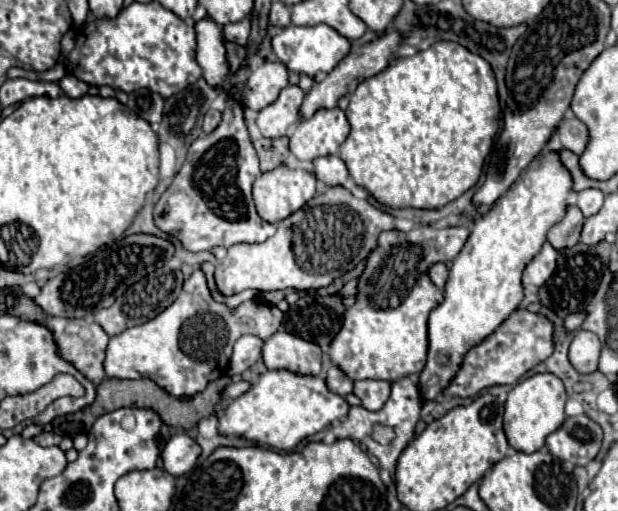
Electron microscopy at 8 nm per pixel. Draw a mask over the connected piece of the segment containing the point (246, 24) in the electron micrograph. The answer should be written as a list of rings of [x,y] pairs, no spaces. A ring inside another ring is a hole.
[[[244,18],[240,22],[234,22],[234,24],[224,26],[222,30],[224,30],[224,36],[226,36],[228,42],[236,42],[240,46],[246,46],[248,44],[248,38],[250,38],[252,24],[250,24],[250,18]]]

